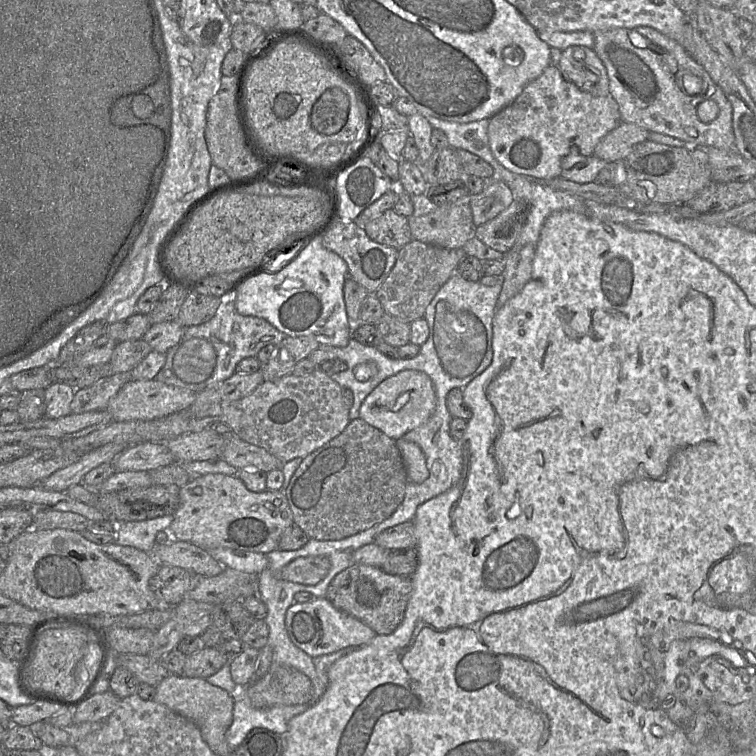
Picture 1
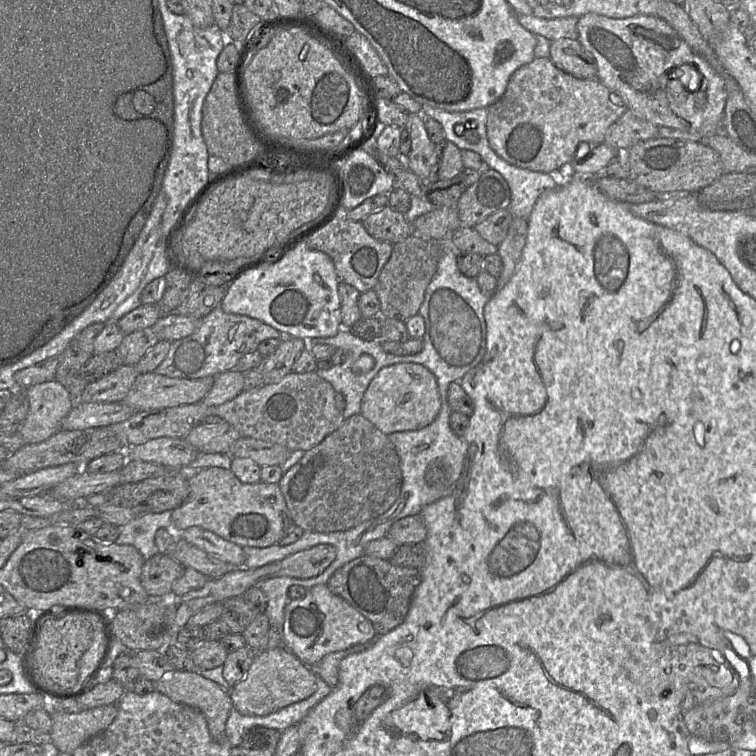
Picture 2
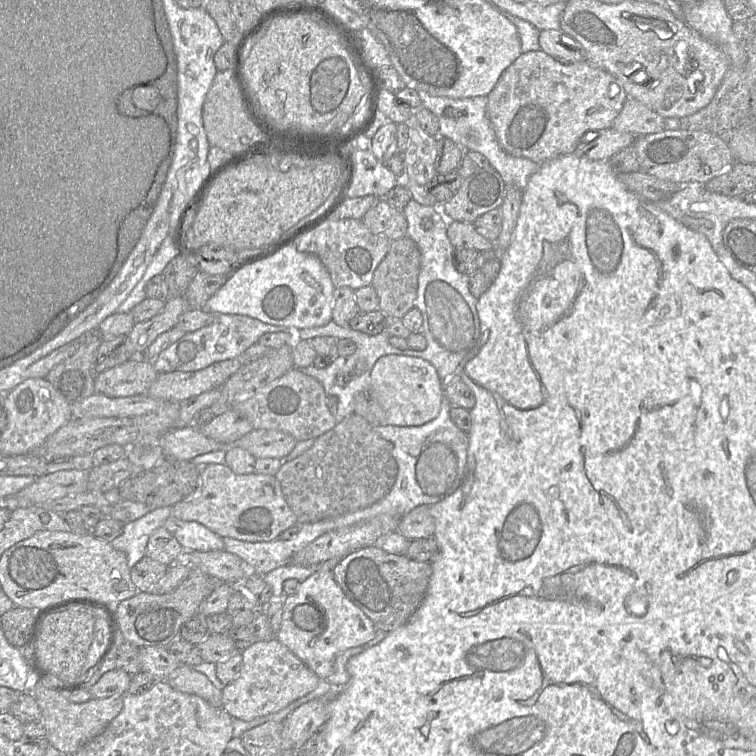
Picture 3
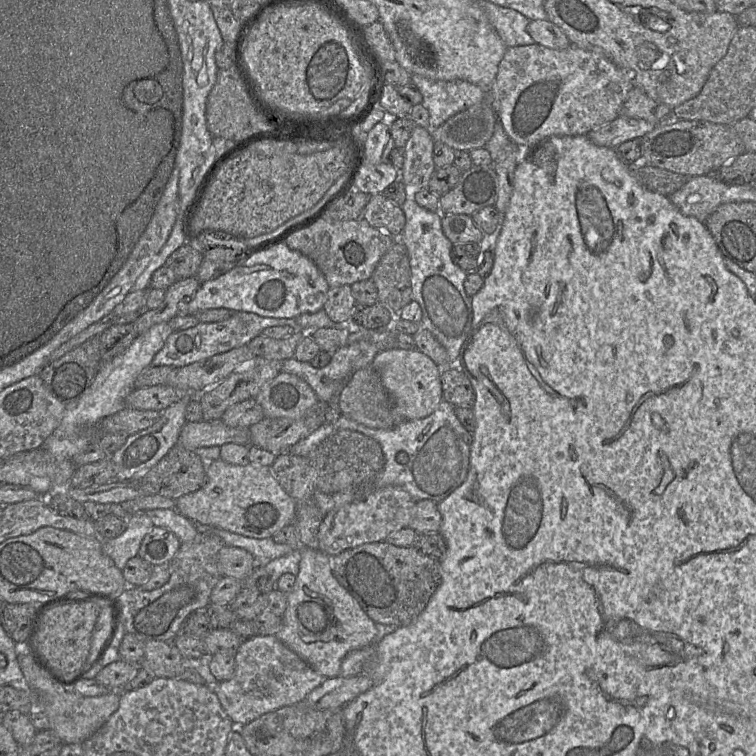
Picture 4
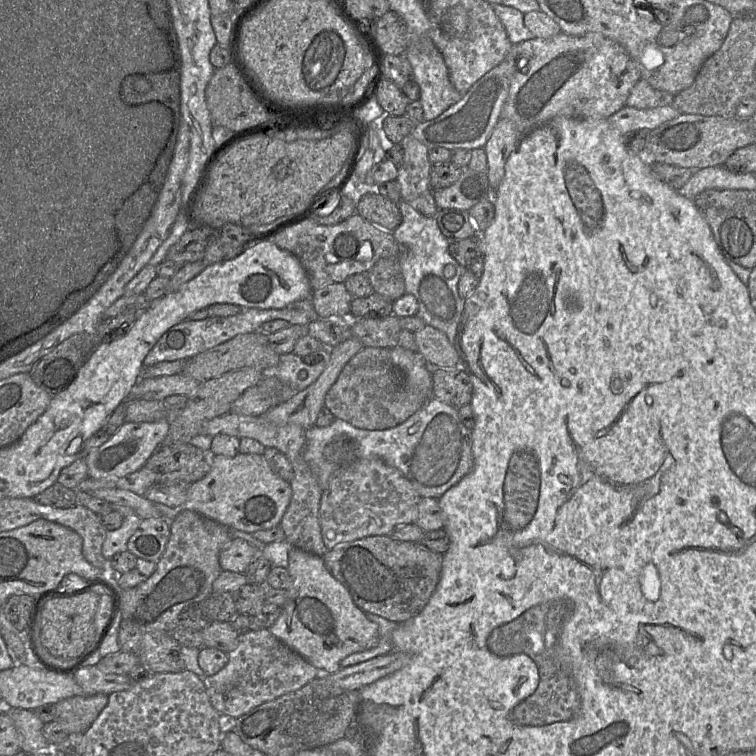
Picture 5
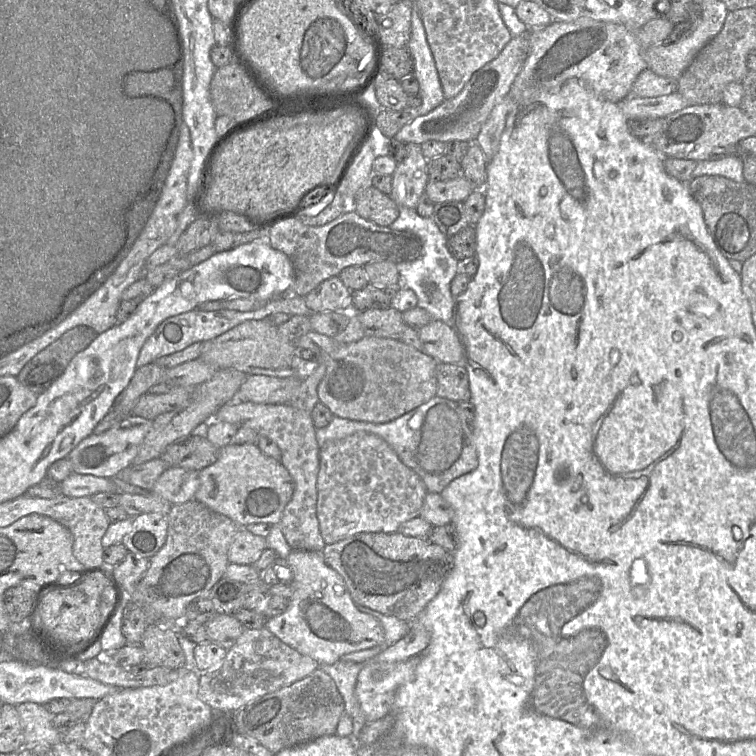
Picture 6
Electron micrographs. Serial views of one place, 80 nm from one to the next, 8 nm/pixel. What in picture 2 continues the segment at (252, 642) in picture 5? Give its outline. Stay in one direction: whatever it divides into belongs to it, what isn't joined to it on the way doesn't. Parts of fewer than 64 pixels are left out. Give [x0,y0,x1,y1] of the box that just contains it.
[229,646,316,716]

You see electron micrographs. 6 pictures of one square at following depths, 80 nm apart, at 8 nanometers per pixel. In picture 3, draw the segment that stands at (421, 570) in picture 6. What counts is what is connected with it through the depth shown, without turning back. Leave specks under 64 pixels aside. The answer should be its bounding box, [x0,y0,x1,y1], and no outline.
[332,545,432,632]

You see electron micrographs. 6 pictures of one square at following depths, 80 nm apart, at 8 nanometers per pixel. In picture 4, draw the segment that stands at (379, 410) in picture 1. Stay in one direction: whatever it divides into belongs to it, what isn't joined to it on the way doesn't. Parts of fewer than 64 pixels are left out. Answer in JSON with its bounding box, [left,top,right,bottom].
[372,348,443,420]

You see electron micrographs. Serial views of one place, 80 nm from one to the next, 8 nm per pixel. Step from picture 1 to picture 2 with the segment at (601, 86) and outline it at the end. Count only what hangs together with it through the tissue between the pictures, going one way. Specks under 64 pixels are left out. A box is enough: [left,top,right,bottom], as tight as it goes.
[549,38,597,78]

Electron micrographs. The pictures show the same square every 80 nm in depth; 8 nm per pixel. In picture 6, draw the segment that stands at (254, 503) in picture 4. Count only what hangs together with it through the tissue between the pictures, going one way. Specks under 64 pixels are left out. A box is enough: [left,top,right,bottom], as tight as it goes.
[194,443,293,527]

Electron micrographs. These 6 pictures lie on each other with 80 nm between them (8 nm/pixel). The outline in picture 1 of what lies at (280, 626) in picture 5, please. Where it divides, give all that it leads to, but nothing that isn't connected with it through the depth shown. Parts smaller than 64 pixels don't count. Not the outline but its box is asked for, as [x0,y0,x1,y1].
[285,597,376,658]

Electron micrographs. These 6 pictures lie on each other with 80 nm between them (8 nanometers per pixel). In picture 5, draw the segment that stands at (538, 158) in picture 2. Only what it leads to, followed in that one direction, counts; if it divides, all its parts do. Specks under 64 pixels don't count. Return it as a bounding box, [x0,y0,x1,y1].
[502,32,641,137]

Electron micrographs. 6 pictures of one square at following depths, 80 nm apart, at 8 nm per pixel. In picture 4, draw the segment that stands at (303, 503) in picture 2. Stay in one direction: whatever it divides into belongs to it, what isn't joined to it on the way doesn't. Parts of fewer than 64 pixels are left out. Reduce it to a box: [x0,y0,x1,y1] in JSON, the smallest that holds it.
[272,430,384,502]

